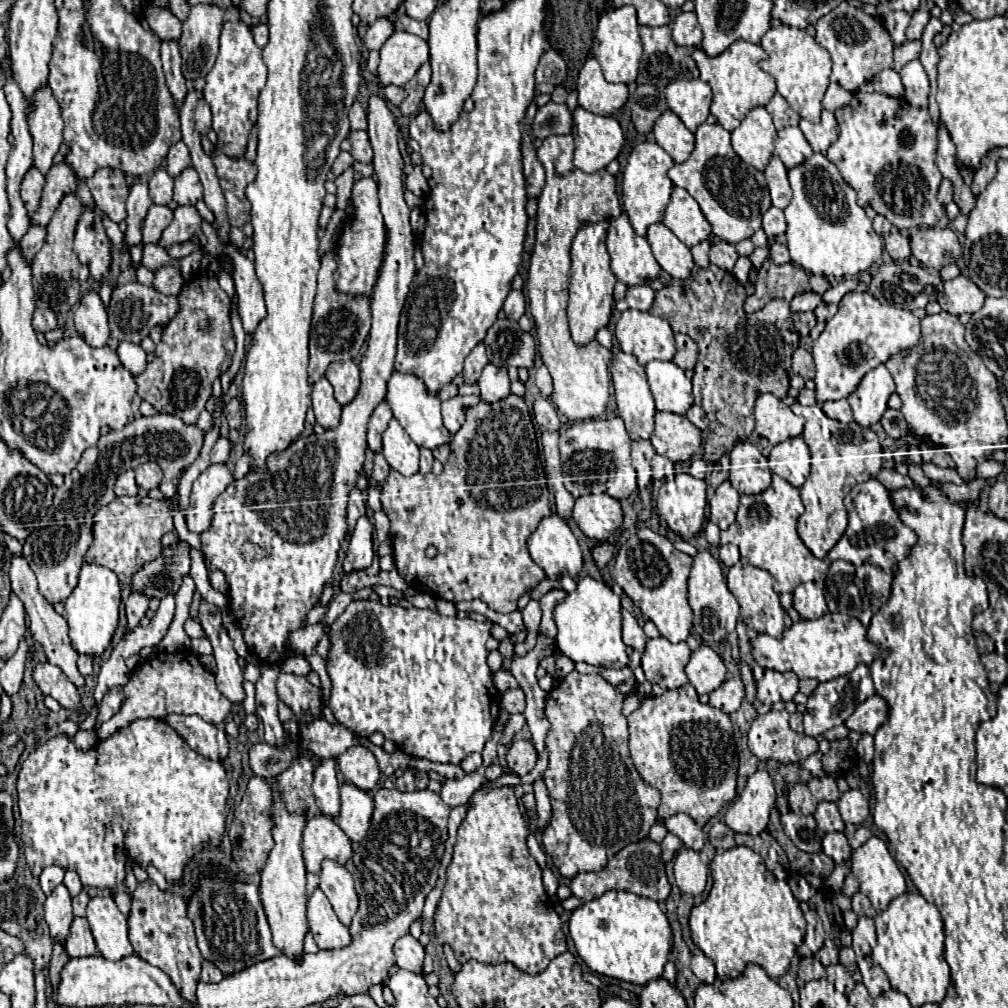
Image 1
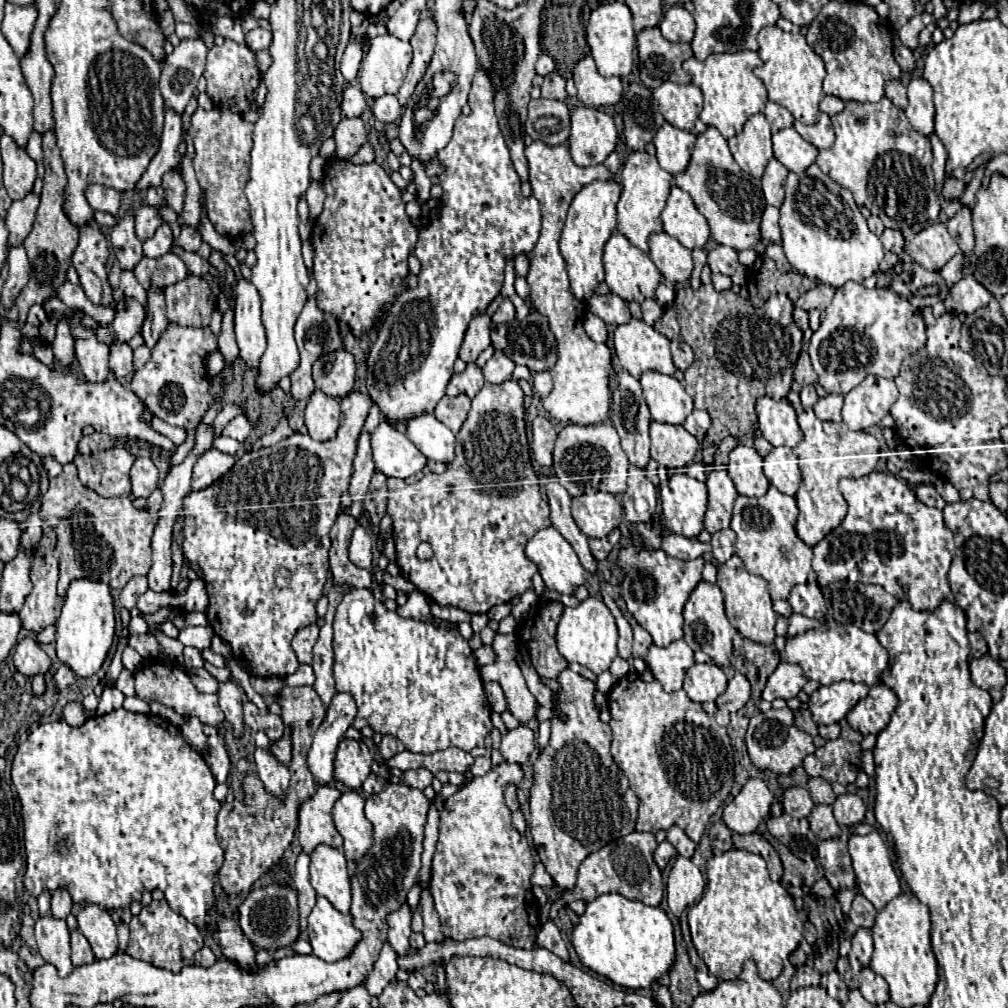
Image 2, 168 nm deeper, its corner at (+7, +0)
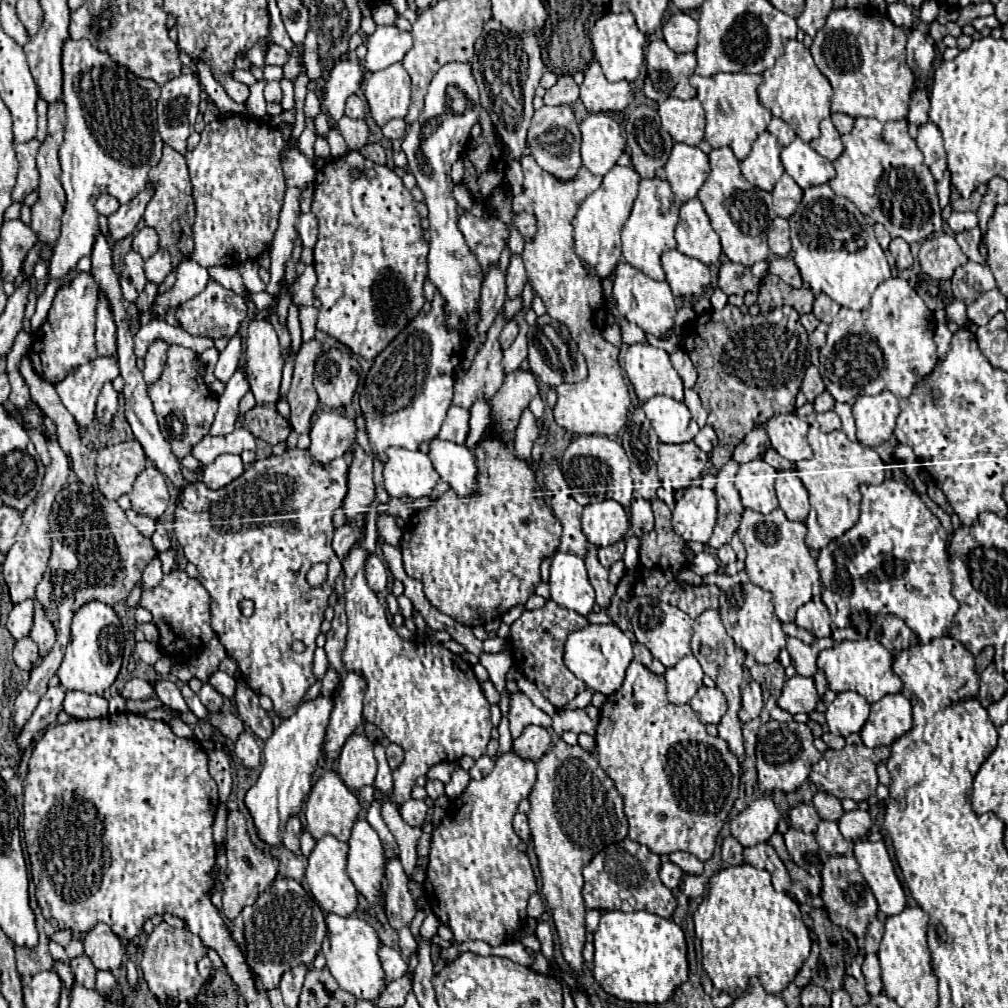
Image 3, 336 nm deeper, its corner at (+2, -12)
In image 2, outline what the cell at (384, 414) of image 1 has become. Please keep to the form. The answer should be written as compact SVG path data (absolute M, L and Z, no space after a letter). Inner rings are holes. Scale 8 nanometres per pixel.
M363 432L359 438L357 456L353 460L353 474L349 480L349 496L353 502L349 508L345 508L345 512L349 512L349 516L353 516L355 520L363 516L363 498L373 472L375 472L375 464L371 454L371 434Z

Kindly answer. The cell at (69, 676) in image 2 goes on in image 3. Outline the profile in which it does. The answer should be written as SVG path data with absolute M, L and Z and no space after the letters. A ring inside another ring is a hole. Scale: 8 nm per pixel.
M54 686L54 688L48 688L48 692L40 698L32 718L26 722L20 738L18 738L18 744L20 744L20 750L28 748L32 738L42 730L42 728L48 728L50 724L56 722L58 714L62 712L62 702L66 698L66 690L62 686Z

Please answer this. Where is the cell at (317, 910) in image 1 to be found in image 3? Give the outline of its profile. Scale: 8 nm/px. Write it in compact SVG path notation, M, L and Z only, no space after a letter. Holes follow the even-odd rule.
M326 914L326 936L322 940L322 954L326 958L326 968L336 978L342 990L350 992L358 1000L376 1000L384 988L384 970L378 958L378 934L376 930L356 916L340 918L336 914Z

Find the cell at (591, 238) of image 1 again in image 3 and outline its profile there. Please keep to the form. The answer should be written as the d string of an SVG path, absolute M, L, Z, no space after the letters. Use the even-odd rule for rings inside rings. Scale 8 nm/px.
M614 166L602 182L602 188L598 188L594 194L590 194L578 208L572 226L574 226L574 250L576 256L584 262L586 270L604 280L612 276L620 256L622 256L622 246L620 246L620 230L624 222L630 216L632 204L638 194L638 182L640 176L634 168L630 166Z

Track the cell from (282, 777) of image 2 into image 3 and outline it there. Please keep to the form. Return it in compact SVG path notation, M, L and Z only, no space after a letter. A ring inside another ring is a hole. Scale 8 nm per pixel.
M290 816L286 822L286 830L284 830L284 846L290 848L294 854L300 854L300 832L302 832L300 818Z

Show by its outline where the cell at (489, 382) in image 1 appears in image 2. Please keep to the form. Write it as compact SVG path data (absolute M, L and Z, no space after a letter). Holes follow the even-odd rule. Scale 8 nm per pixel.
M495 352L491 360L487 360L487 364L483 366L483 374L485 374L485 382L489 384L501 384L503 380L511 378L513 374L513 360L509 360L509 356L505 356L505 352Z

